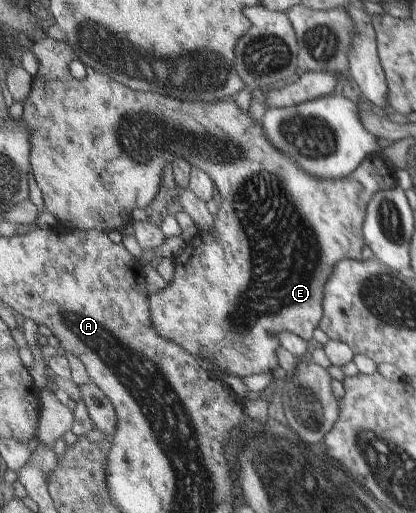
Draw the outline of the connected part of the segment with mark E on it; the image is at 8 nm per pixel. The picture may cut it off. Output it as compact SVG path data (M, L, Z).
M43 35L32 42L29 42L29 48L38 59L39 70L33 78L33 88L28 99L25 101L25 112L23 119L26 124L35 132L33 135L33 150L31 151L31 165L34 179L40 187L43 195L44 205L48 212L57 219L71 221L76 229L101 229L107 232L112 230L123 231L127 229L134 210L142 211L154 199L158 185L160 185L160 175L164 165L173 161L172 155L176 158L182 158L190 167L197 167L208 174L214 187L218 190L219 205L217 213L213 217L213 228L210 234L204 232L197 233L183 248L172 258L173 278L158 293L150 295L149 302L152 313L152 325L158 333L172 343L179 343L182 349L190 355L206 357L213 363L214 370L222 370L228 374L240 376L243 378L254 373L267 373L277 365L275 349L280 346L277 340L277 333L281 331L290 331L295 333L303 340L312 337L312 329L320 325L322 313L324 313L324 287L325 281L332 273L336 263L342 260L360 261L360 253L364 247L364 235L362 233L362 224L365 221L365 213L368 210L370 198L382 190L390 190L398 187L394 179L394 167L390 163L383 162L378 155L372 155L345 178L317 178L303 170L290 156L281 152L266 137L261 123L252 119L248 110L242 110L235 101L218 101L218 103L204 103L204 101L180 101L172 99L168 95L160 93L136 93L126 89L126 85L114 81L113 76L104 75L95 68L86 66L86 77L78 81L70 73L70 63L79 59L77 52L69 42L63 43L54 41L50 37Z

